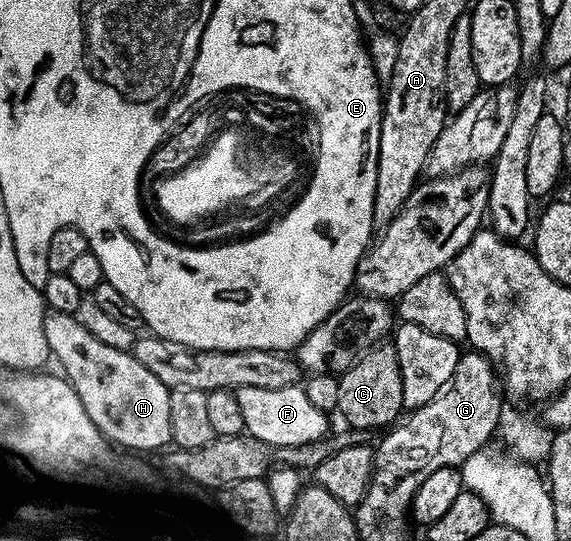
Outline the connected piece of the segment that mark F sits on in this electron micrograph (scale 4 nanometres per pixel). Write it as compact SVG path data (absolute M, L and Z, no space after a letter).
M245 386L236 393L241 402L241 412L247 419L246 435L252 436L275 448L292 448L302 444L312 444L328 435L328 413L317 410L309 402L302 387L281 390L260 390L257 386Z

